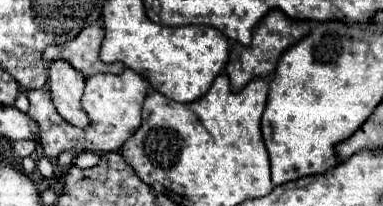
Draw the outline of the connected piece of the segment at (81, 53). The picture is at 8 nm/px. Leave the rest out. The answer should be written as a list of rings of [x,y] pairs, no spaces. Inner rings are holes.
[[[87,27],[83,29],[73,41],[59,45],[59,47],[49,47],[43,52],[45,61],[55,61],[55,59],[65,59],[69,61],[83,77],[91,77],[97,73],[113,73],[113,75],[121,75],[123,73],[123,63],[113,63],[107,65],[99,59],[99,49],[101,49],[101,41],[103,41],[105,33],[101,27]]]

